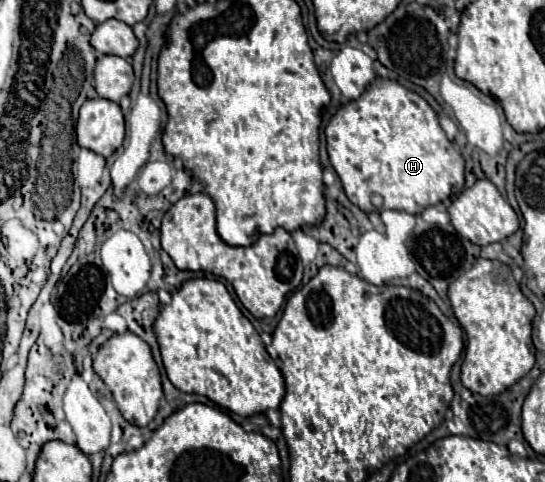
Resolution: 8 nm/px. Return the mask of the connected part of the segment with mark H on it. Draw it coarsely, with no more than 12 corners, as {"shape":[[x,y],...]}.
{"shape":[[376,78],[326,124],[346,196],[420,214],[464,190],[438,114]]}

